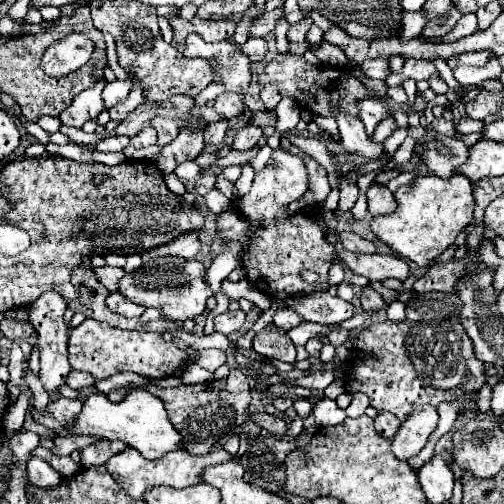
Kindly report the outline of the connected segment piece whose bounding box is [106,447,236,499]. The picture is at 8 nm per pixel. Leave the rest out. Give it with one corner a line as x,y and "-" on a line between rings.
126,447
124,451
112,455
106,461
106,469
134,499
142,499
142,493
146,489
156,487
156,485
166,485
166,487
174,487
174,489
184,489
184,487
196,485
200,481
200,471
204,467
220,465
220,463
230,461
230,459
236,459
236,457
232,457
224,449
214,449
206,455
190,455
186,451
174,451
174,453
162,455
160,459
144,459
138,451
134,451
132,447

